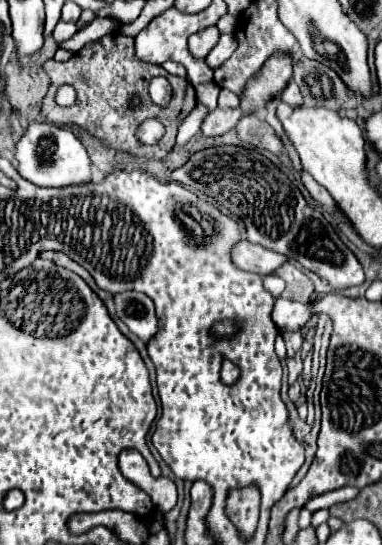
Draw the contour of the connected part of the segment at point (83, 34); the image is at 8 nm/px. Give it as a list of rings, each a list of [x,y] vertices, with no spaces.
[[[97,17],[93,23],[89,23],[87,27],[79,29],[71,39],[67,39],[65,43],[61,43],[61,47],[63,47],[63,49],[71,49],[73,53],[77,53],[85,43],[95,41],[95,39],[99,39],[99,37],[107,35],[107,33],[113,33],[113,31],[115,31],[113,21],[107,21],[107,19]]]

